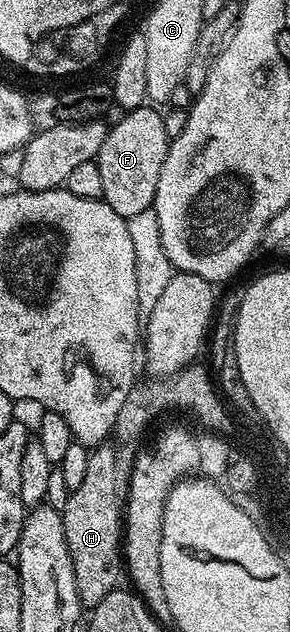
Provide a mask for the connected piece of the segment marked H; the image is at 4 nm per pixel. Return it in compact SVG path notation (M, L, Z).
M99 445L90 451L84 481L66 496L62 524L68 553L72 557L72 569L76 573L78 596L83 605L92 609L119 586L118 574L121 576L124 571L124 507L120 502L120 487L118 491L118 455L110 445Z

